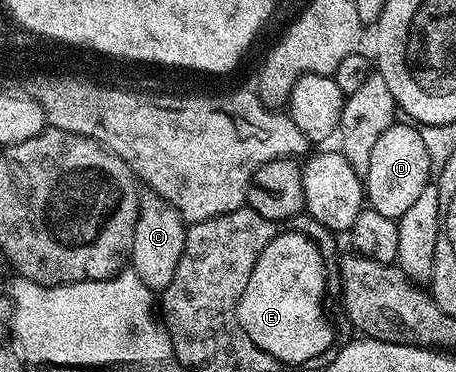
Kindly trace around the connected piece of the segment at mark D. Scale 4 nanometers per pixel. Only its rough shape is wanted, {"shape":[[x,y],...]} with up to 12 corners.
{"shape":[[395,122],[371,150],[368,207],[400,220],[431,182],[417,126]]}

